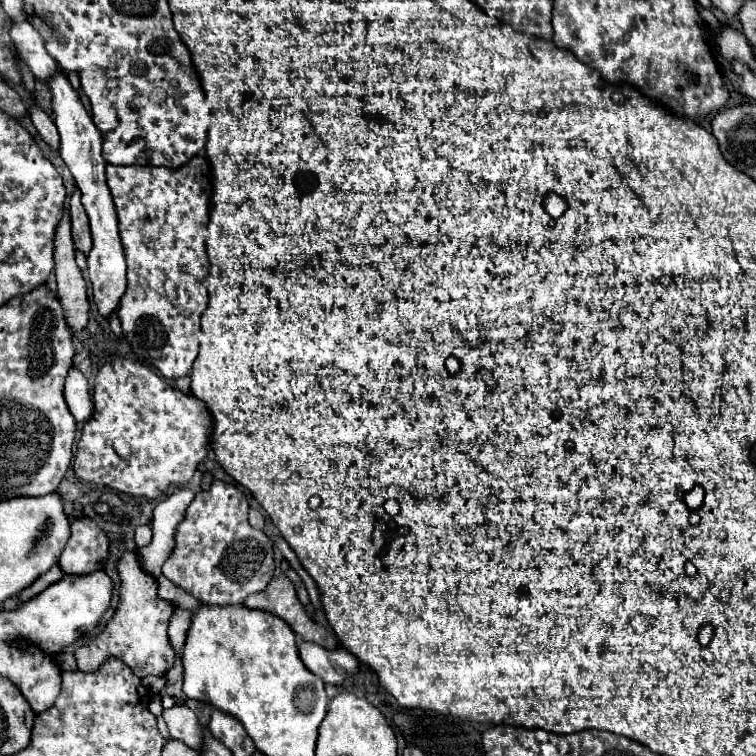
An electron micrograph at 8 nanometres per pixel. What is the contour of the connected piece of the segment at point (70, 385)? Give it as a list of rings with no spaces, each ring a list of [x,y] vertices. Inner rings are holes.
[[[72,368],[66,376],[66,386],[64,386],[64,398],[66,404],[72,412],[72,416],[78,422],[84,422],[90,418],[92,414],[92,394],[90,394],[90,384],[86,380],[86,376],[78,370]]]

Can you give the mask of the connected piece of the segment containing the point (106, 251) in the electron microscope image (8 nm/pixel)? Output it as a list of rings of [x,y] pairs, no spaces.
[[[58,70],[58,76],[50,80],[50,92],[52,92],[52,110],[54,110],[54,124],[60,132],[60,156],[70,168],[76,186],[82,192],[82,204],[90,218],[90,230],[92,230],[92,250],[88,254],[88,276],[92,282],[92,294],[94,302],[102,316],[108,316],[116,310],[124,290],[126,290],[126,262],[124,252],[118,236],[118,220],[116,220],[116,208],[110,196],[110,188],[106,184],[106,160],[102,160],[102,140],[100,132],[94,126],[90,114],[82,106],[78,94],[72,90],[72,86],[66,80],[64,70]]]

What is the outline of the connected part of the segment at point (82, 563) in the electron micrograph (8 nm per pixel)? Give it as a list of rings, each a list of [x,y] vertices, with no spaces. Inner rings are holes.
[[[92,518],[72,522],[72,536],[60,554],[60,568],[66,574],[88,574],[102,570],[108,558],[108,536]]]

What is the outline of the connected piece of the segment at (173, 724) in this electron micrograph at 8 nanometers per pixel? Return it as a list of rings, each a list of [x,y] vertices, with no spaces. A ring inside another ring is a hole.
[[[174,706],[162,712],[170,738],[184,742],[186,746],[200,750],[202,746],[202,728],[196,714],[188,706]]]

